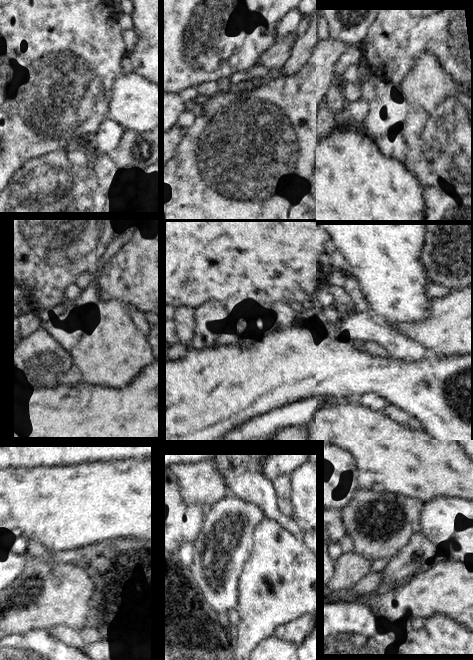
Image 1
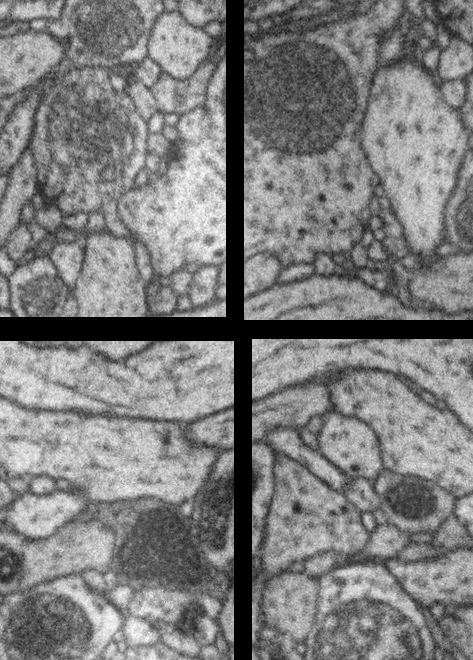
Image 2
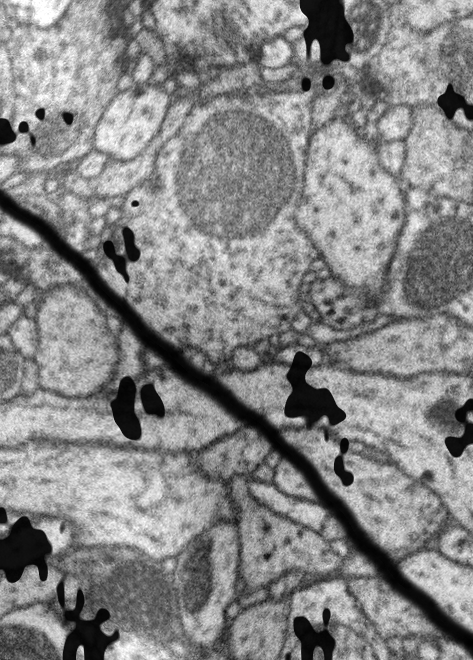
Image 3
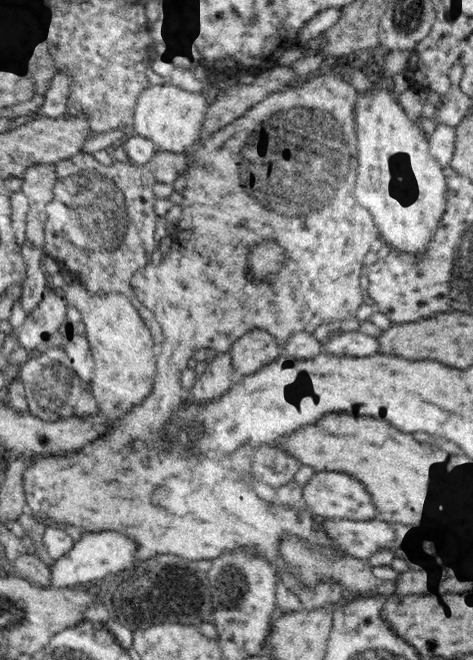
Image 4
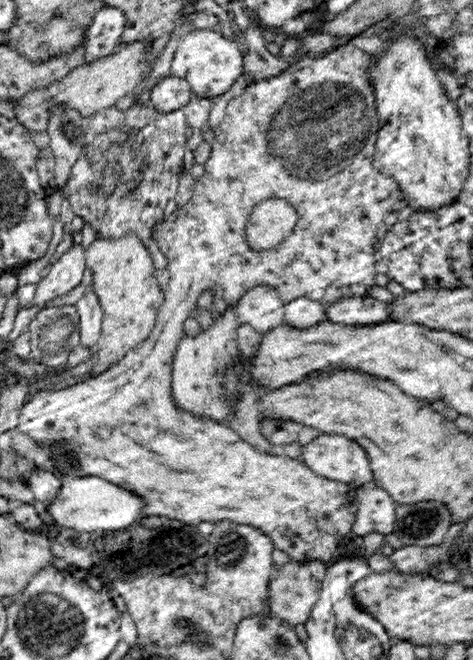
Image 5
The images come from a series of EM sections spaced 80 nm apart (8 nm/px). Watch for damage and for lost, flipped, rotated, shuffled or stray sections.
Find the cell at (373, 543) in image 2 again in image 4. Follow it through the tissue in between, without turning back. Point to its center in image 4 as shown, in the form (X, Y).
(413, 581)

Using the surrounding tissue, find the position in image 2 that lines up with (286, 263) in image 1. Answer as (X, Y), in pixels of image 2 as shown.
(333, 211)

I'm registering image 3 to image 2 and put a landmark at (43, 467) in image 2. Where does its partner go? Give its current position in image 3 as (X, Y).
(9, 504)

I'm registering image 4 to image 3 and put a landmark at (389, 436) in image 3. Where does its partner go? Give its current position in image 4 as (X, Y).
(449, 424)

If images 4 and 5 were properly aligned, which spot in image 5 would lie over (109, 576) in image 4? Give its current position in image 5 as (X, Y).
(99, 524)

